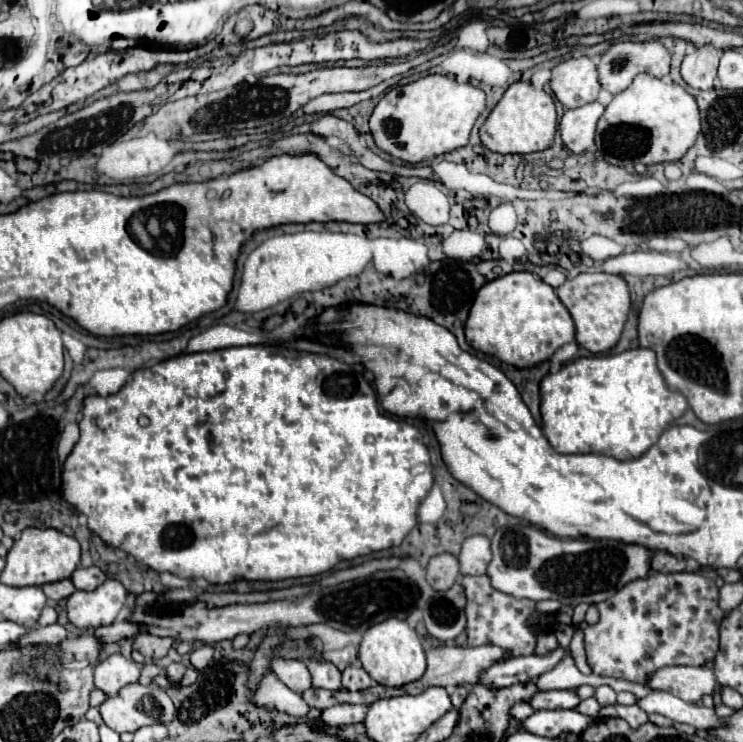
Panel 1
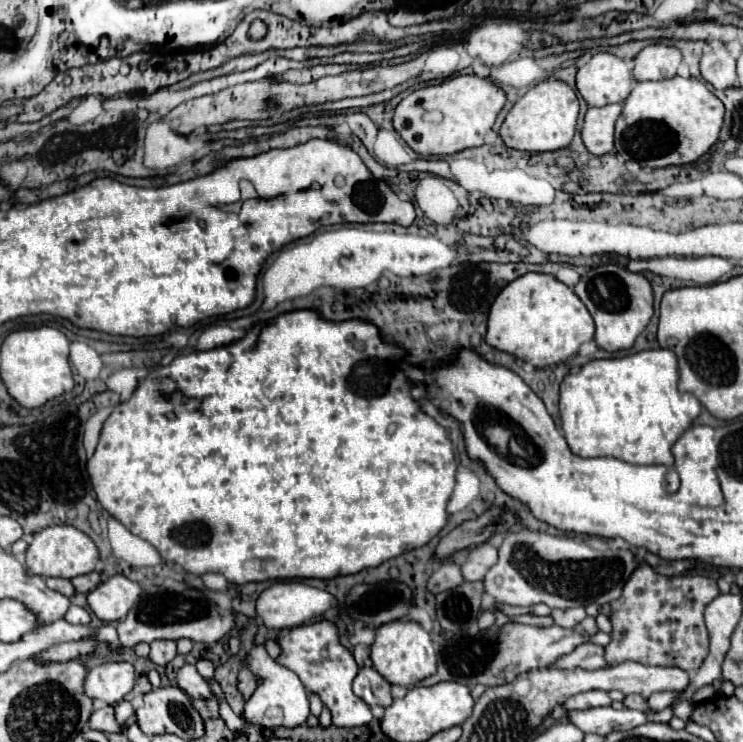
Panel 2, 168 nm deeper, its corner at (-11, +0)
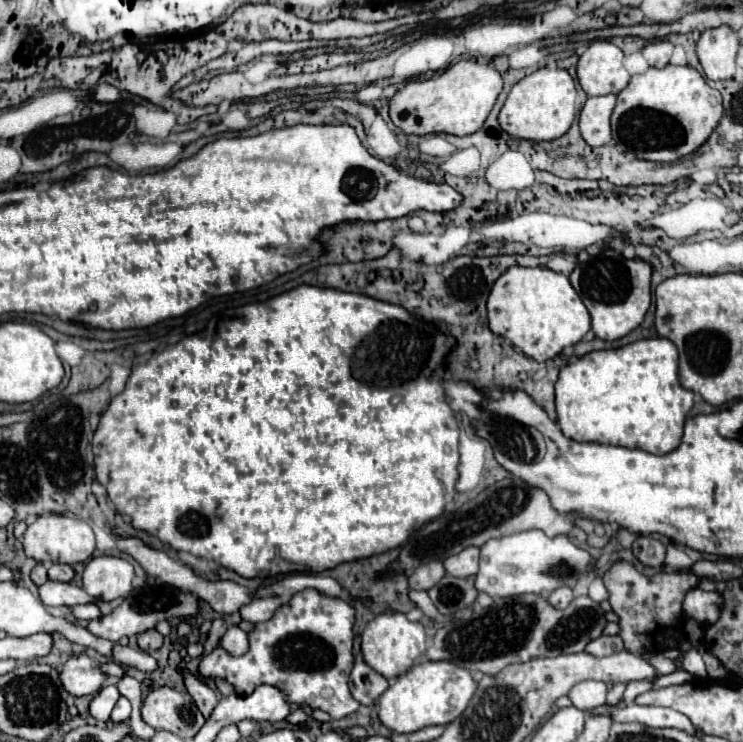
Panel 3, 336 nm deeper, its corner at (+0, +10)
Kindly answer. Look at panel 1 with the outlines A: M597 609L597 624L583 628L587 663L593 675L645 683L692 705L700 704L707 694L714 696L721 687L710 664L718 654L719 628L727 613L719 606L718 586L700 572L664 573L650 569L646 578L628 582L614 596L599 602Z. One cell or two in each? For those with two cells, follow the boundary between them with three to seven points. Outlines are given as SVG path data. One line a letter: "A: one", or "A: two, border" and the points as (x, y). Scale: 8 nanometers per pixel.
A: two, border (709, 665), (672, 665), (661, 667), (645, 682)

